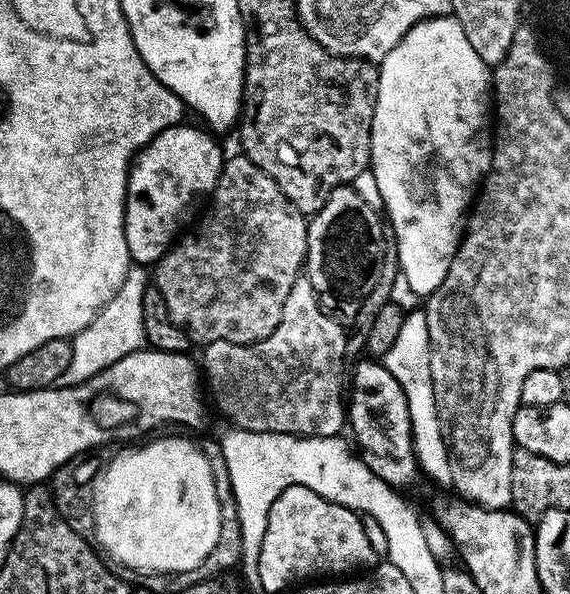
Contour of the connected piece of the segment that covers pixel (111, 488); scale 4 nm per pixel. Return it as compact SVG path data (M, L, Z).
M155 438L136 450L117 455L108 466L106 463L91 486L91 507L95 521L94 541L107 549L106 557L112 563L120 562L131 570L140 570L143 576L180 574L197 569L209 552L213 552L221 536L221 508L213 484L210 457L203 457L199 470L195 466L185 466L185 442L181 438Z

